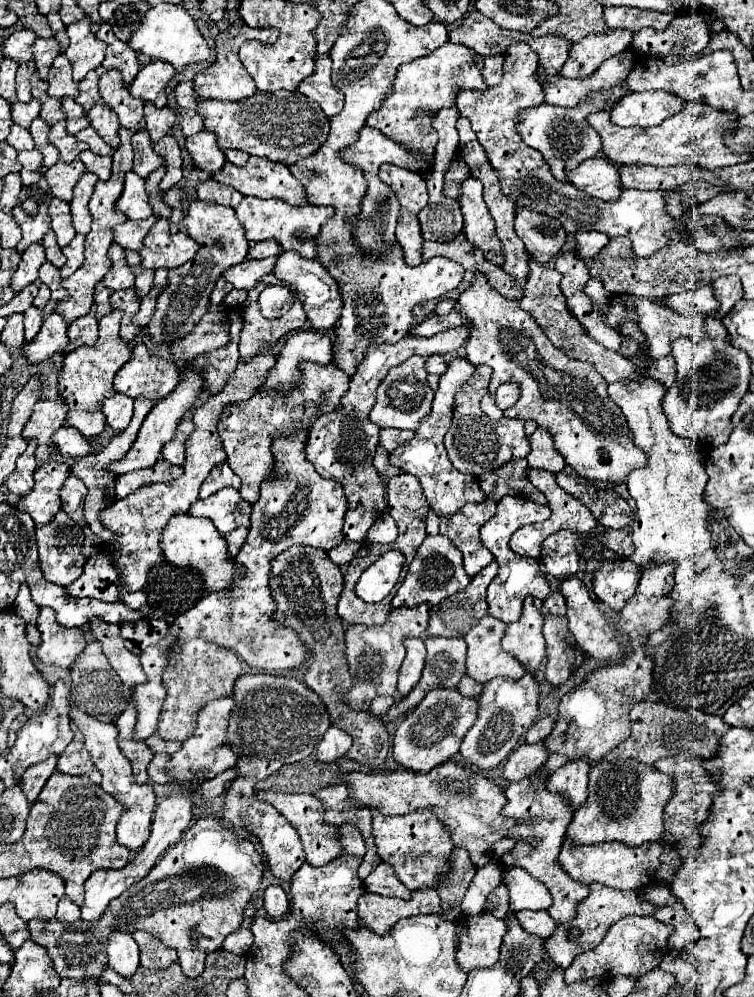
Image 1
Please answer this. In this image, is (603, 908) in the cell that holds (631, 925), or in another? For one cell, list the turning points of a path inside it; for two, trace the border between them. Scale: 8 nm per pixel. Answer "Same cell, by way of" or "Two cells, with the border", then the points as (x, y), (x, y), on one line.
Two cells, with the border (565, 968), (572, 964), (576, 956), (598, 946), (604, 939), (606, 932), (610, 929), (610, 926), (620, 918), (629, 915), (654, 915)

